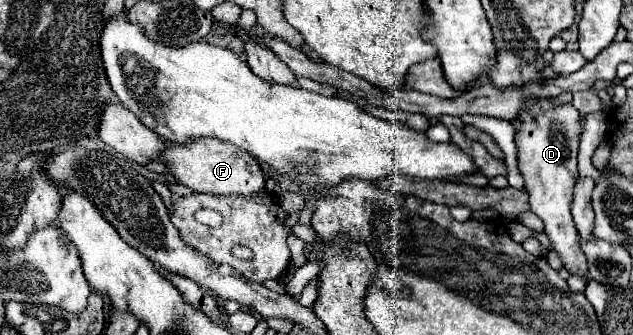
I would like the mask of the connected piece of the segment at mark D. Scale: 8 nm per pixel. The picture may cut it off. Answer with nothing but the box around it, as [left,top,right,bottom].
[514,99,586,275]

